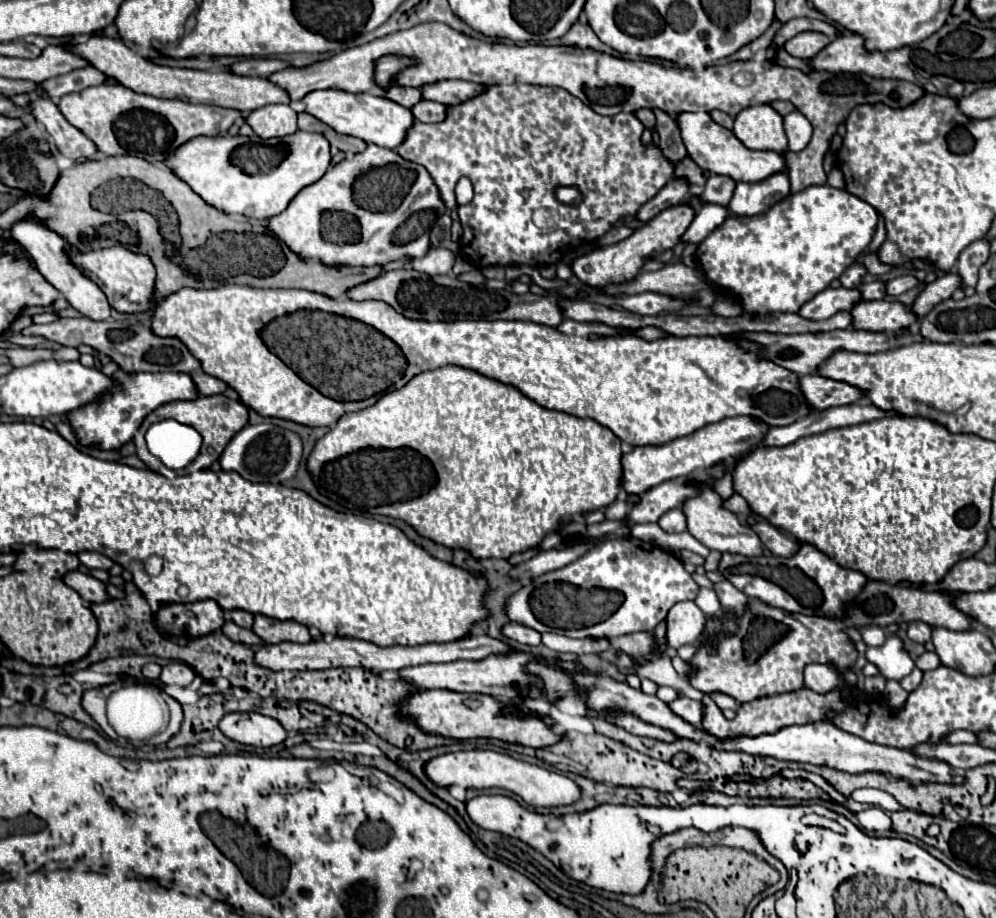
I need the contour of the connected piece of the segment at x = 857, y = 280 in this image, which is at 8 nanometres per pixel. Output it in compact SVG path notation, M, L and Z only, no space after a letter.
M855 261L849 269L843 271L843 275L841 275L841 285L843 285L845 289L855 289L855 287L861 285L861 279L863 279L865 275L867 275L867 269L865 269L859 261Z

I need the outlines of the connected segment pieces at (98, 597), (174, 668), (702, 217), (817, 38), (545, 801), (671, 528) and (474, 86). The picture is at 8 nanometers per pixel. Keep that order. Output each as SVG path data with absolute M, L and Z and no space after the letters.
M69 571L63 581L75 589L83 601L87 603L103 603L109 599L107 591L105 591L105 585L101 581L97 581L95 577L87 575L87 573L79 573L79 571Z
M169 663L161 669L161 683L165 685L177 685L177 687L187 687L195 677L195 671L187 667L185 663Z
M703 205L703 209L695 215L689 229L683 233L681 243L701 243L715 227L719 227L727 217L727 209L721 205Z
M807 31L807 33L799 33L799 35L795 35L793 39L789 39L783 49L785 49L789 55L807 61L807 59L813 59L823 47L827 47L827 43L829 43L827 35Z
M473 749L473 751L457 751L457 753L445 753L439 757L433 757L425 763L425 775L439 787L449 785L461 785L465 789L489 789L489 787L501 787L515 795L519 795L527 805L533 807L563 807L579 801L581 789L579 785L555 771L549 771L547 767L531 765L519 759L513 759L509 755L497 753L497 751L485 751L485 749Z
M679 508L667 511L667 515L661 515L657 525L659 525L663 531L667 531L667 533L683 533L683 531L687 529L685 515L683 515L683 511Z
M439 81L421 87L423 99L431 99L443 105L455 105L455 103L465 103L467 99L473 99L475 95L481 95L487 91L487 87L471 81Z

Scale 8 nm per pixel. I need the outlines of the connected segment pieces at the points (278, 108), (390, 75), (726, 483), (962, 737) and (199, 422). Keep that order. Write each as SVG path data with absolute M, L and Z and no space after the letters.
M267 105L251 111L247 123L261 139L283 137L297 131L297 113L289 105Z
M383 55L383 57L379 57L375 61L375 75L373 75L375 85L381 87L383 91L387 91L393 85L393 81L397 79L397 75L411 65L417 65L415 57L405 57L405 55Z
M727 473L727 475L723 475L723 479L715 479L713 489L715 489L723 499L729 499L729 497L733 495L733 477Z
M951 731L949 735L943 737L947 743L975 743L977 737L971 731Z
M211 395L211 397L197 397L193 401L173 401L173 403L165 403L161 407L157 407L151 415L145 417L143 425L137 429L135 435L135 445L137 445L137 457L141 461L147 463L149 469L155 469L155 455L151 455L151 451L145 445L145 431L149 429L151 423L157 423L161 419L175 419L179 423L191 425L195 427L201 437L203 437L203 447L201 447L201 455L197 455L197 459L191 463L193 469L209 469L213 461L219 459L219 455L223 453L225 445L231 441L231 437L241 431L247 425L247 407L239 401L231 401L225 395Z

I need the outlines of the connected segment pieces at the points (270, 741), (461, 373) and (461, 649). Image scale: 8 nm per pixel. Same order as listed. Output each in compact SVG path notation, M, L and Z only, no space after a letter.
M227 713L221 719L219 729L225 737L253 747L273 747L287 737L277 719L261 713Z
M445 365L415 375L405 387L385 393L375 405L367 409L343 415L337 421L337 425L315 443L315 449L307 457L307 471L315 481L315 485L335 495L345 509L359 509L361 513L401 519L407 525L411 525L421 537L427 537L449 549L465 549L475 559L509 559L513 553L523 553L527 549L537 547L547 533L559 531L563 525L571 523L577 515L609 507L617 499L621 489L619 487L619 475L623 475L623 467L619 467L621 455L623 453L619 437L611 429L595 423L593 419L579 419L569 413L553 413L549 409L543 409L535 401L527 399L521 391L517 391L511 385L503 385L471 369Z
M485 633L473 635L469 639L457 639L449 643L427 643L427 645L415 645L415 647L375 647L375 643L367 643L363 639L355 637L333 637L333 639L321 639L311 643L275 643L275 645L261 645L255 651L255 663L259 667L267 667L271 671L283 671L283 669L331 669L331 667L365 667L375 673L381 671L401 671L405 667L413 665L425 665L425 663L447 663L457 659L469 659L479 661L485 659L491 653L505 653L511 651L505 643L487 637Z

